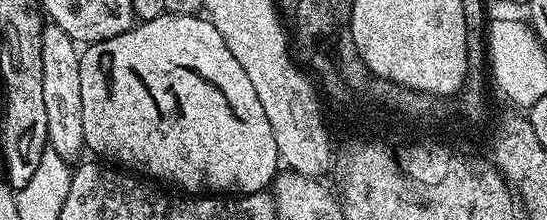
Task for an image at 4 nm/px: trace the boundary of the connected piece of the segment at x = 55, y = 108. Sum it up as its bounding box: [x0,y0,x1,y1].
[42,23,83,147]

